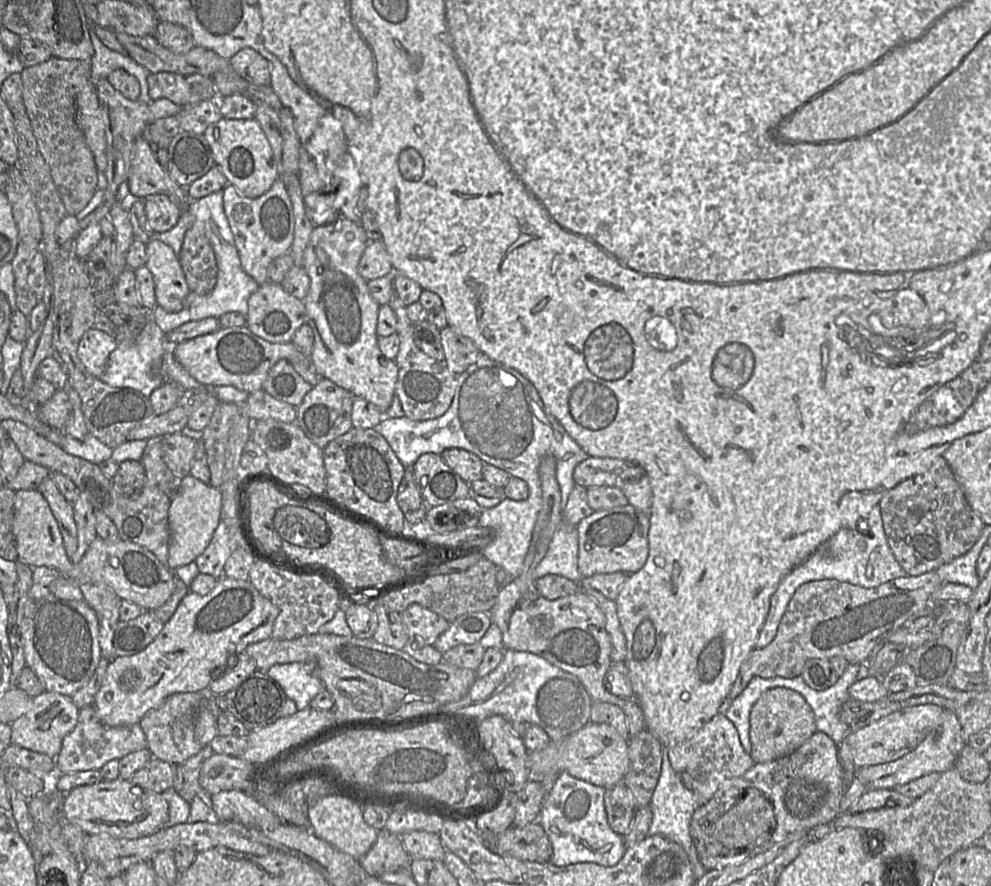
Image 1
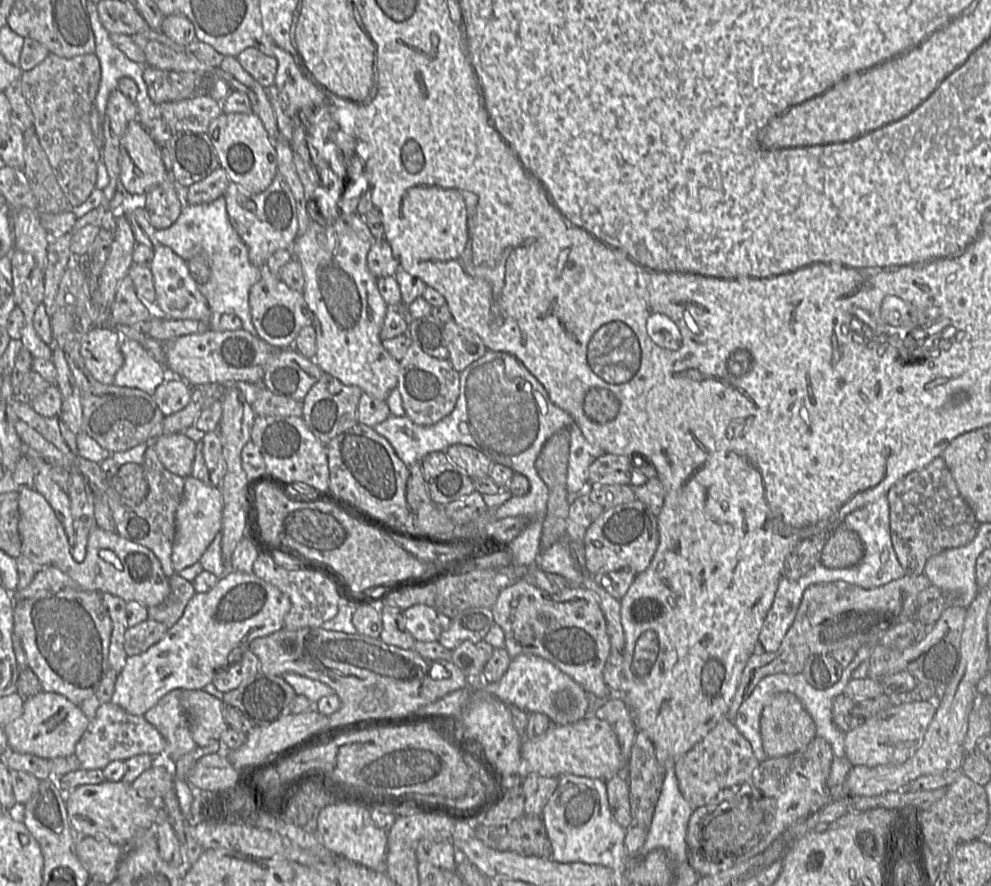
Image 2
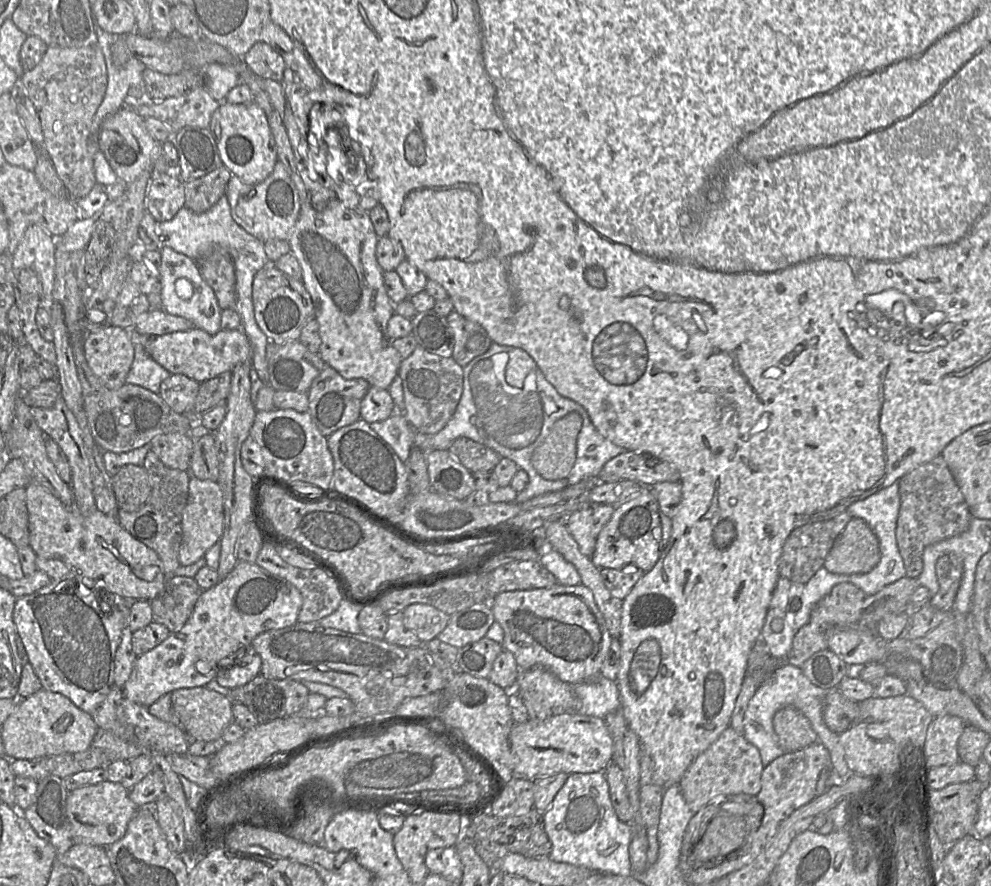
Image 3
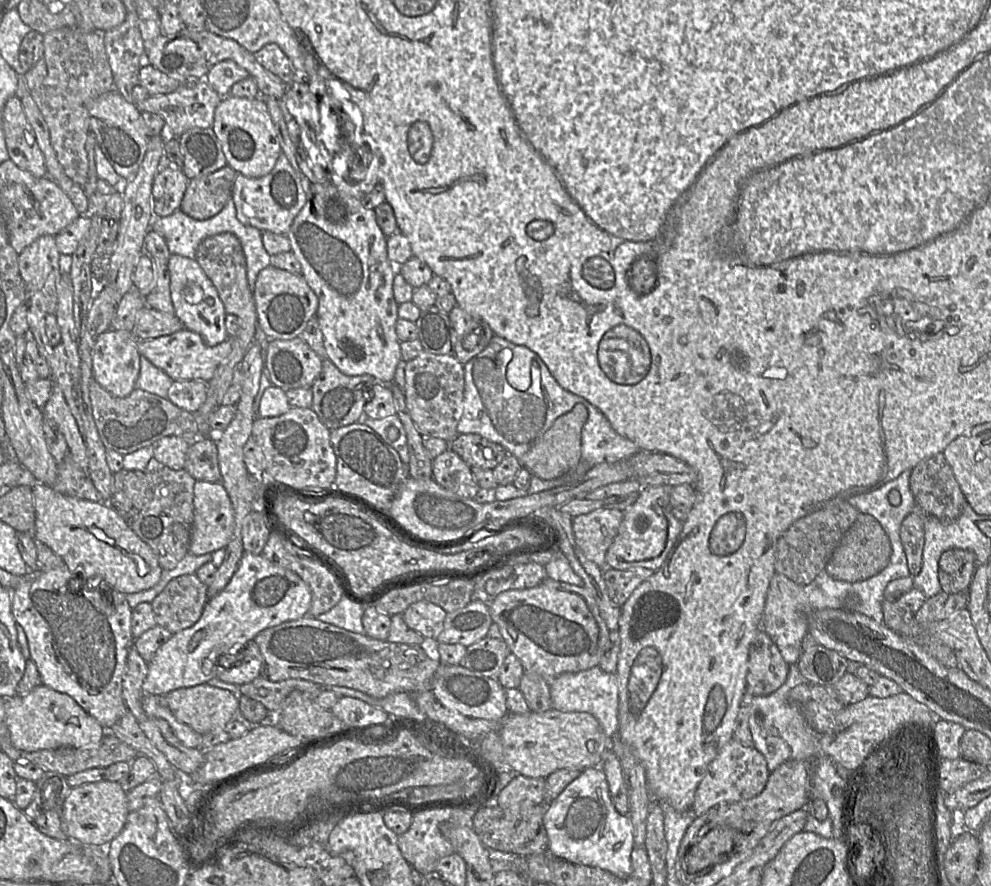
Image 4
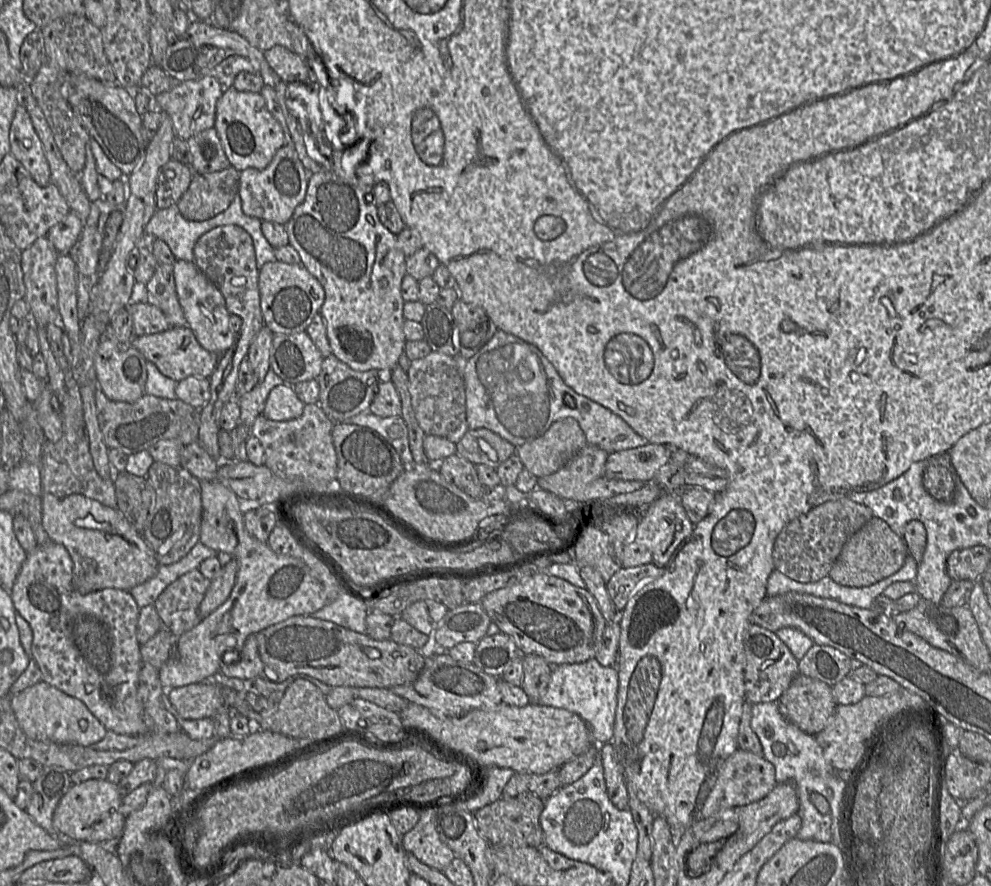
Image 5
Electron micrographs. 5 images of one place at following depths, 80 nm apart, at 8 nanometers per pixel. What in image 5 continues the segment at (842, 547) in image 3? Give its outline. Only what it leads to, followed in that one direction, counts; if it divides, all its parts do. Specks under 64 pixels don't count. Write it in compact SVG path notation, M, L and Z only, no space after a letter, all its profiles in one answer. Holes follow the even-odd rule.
M873 516L845 543L829 576L843 586L868 587L898 572L908 555L903 538L894 533L885 521Z

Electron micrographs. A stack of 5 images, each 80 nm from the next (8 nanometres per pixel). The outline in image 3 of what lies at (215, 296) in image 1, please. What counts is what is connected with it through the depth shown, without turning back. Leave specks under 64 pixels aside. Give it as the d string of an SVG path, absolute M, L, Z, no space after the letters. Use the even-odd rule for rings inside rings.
M226 196L208 211L196 214L183 206L177 214L169 221L156 222L157 236L163 243L163 246L181 253L192 260L205 258L216 249L224 249L231 255L235 268L236 278L236 305L234 311L241 318L240 328L246 334L252 348L251 364L256 370L258 377L262 382L268 382L268 367L266 360L266 349L269 343L266 335L261 331L256 323L253 301L252 284L256 274L269 262L261 240L247 233L240 227L231 216L231 208Z

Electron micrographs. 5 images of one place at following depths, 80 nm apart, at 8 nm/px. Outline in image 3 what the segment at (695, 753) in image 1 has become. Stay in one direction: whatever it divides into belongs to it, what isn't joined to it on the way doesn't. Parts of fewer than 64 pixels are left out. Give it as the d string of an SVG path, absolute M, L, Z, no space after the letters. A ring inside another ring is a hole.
M729 726L708 749L695 758L678 785L684 800L695 814L720 795L758 795L763 769L758 749Z

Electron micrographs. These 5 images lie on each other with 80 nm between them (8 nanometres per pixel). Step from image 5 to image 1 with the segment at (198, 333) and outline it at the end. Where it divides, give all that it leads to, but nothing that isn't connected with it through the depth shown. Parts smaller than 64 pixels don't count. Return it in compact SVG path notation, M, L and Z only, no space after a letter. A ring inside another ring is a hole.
M152 238L146 244L146 263L155 284L156 303L167 312L179 312L190 289L173 249Z

